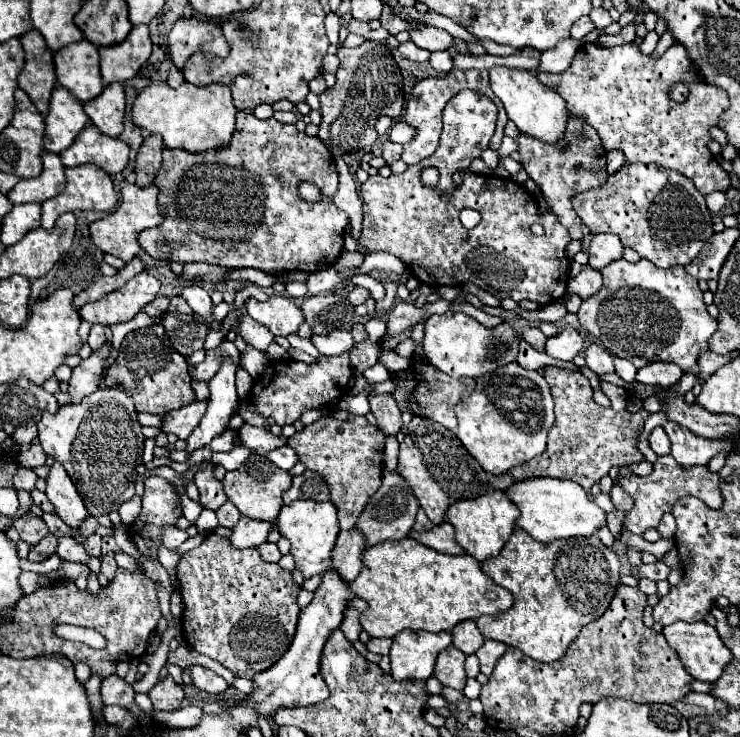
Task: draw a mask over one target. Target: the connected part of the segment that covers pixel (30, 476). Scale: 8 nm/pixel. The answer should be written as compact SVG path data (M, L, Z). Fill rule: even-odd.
M20 467L13 479L13 484L16 489L32 491L32 489L36 489L36 479L38 479L38 475L32 469Z

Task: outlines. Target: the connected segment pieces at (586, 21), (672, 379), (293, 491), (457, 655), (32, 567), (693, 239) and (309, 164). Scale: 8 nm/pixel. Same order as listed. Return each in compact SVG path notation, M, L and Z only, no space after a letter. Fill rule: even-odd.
M584 15L584 17L580 17L574 25L572 25L572 39L582 39L584 35L588 35L590 31L594 31L596 27L594 27L594 23L592 23L592 19L588 17L588 15Z
M652 363L652 365L644 365L636 373L636 381L646 383L646 385L660 385L664 389L672 387L674 383L678 383L680 377L682 377L680 367L678 365L672 365L672 363Z
M306 469L302 475L296 475L292 487L288 489L288 493L284 493L284 505L292 505L294 501L300 499L330 501L330 489L326 479L320 473L310 469Z
M454 645L446 647L438 655L438 661L436 661L436 667L434 667L434 675L440 679L442 685L458 689L458 691L464 689L464 685L466 685L464 659L466 659L466 655L460 649L456 649Z
M54 553L52 557L40 561L40 563L30 563L28 559L22 559L22 569L24 571L34 571L34 573L52 573L52 571L58 571L58 567L62 565L62 559Z
M624 165L602 187L574 195L572 205L592 235L614 233L622 245L632 247L640 257L662 269L688 265L700 253L704 241L714 235L712 213L704 195L682 173L658 165Z
M240 111L236 115L234 141L228 149L192 155L184 149L166 147L154 185L160 189L158 205L164 215L164 223L144 229L138 237L142 249L152 259L178 263L202 261L228 269L254 267L270 275L282 275L288 271L314 273L328 269L344 251L348 215L332 203L332 195L338 191L338 171L332 155L318 137L300 133L296 125L282 125L274 117L262 121L252 113ZM302 181L316 183L326 199L308 205L298 195L298 185Z

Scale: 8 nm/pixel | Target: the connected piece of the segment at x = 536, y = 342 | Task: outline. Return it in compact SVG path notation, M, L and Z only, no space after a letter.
M524 327L524 331L522 331L522 339L526 339L536 351L544 351L546 335L544 335L538 327Z

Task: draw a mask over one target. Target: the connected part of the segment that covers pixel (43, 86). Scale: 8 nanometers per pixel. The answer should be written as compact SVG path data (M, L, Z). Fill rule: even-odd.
M28 31L20 37L26 51L26 65L18 75L18 85L28 93L36 109L46 115L50 105L50 95L56 87L56 71L52 61L52 51L48 49L40 31Z

